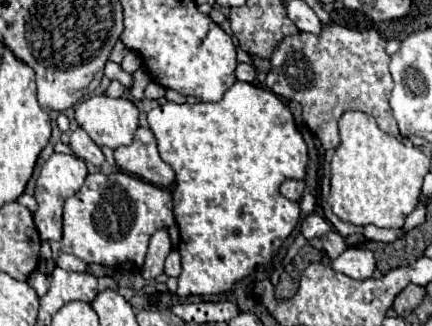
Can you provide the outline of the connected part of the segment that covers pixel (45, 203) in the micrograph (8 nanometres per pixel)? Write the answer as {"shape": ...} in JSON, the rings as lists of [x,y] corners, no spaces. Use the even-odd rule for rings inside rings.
{"shape":[[[53,153],[47,163],[43,165],[41,169],[41,175],[37,179],[37,187],[35,187],[35,199],[39,203],[39,209],[33,213],[33,219],[35,219],[35,225],[37,225],[37,231],[41,235],[43,241],[59,241],[61,239],[61,227],[63,227],[63,221],[61,221],[61,213],[63,213],[63,203],[67,197],[75,195],[83,181],[87,177],[87,167],[85,167],[85,161],[75,157],[75,155],[65,155],[65,153]]]}

